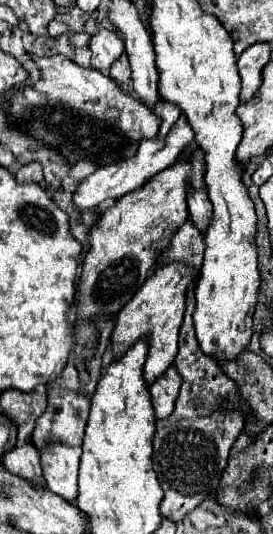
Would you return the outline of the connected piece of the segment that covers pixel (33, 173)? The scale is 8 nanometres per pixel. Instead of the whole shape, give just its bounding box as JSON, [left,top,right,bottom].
[16,163,42,183]

